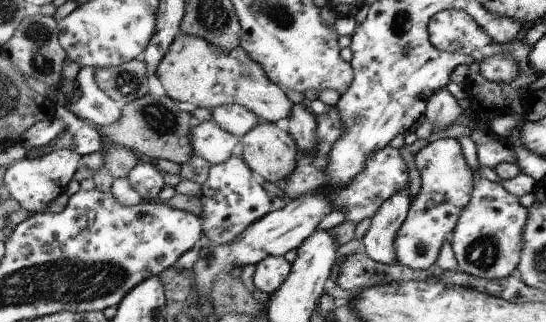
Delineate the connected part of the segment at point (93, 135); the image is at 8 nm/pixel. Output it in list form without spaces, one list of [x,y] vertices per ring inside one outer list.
[[[63,103],[58,104],[55,117],[65,123],[66,129],[62,137],[50,150],[46,146],[28,151],[28,158],[43,156],[56,148],[72,149],[82,156],[94,151],[104,152],[107,144],[94,123],[79,118],[68,109],[67,104]]]

